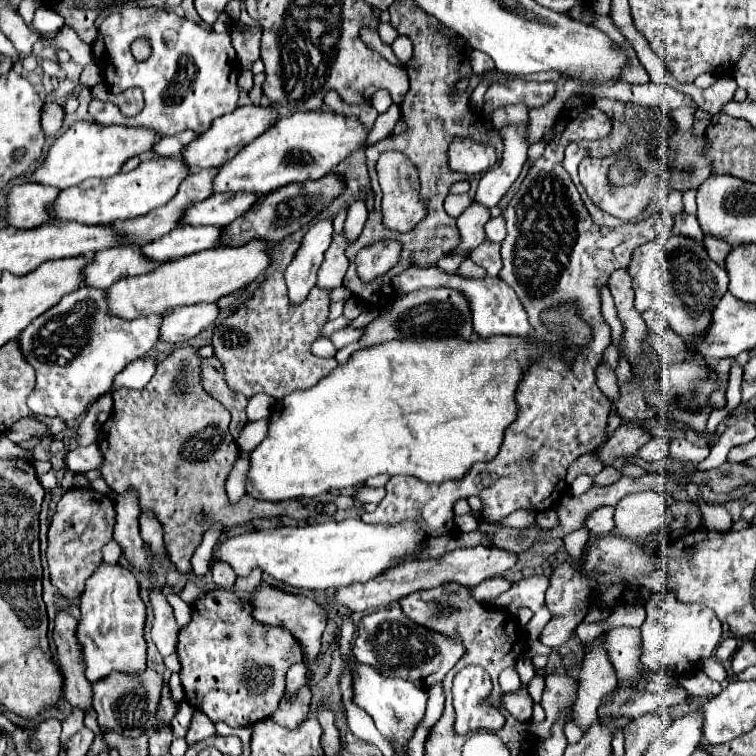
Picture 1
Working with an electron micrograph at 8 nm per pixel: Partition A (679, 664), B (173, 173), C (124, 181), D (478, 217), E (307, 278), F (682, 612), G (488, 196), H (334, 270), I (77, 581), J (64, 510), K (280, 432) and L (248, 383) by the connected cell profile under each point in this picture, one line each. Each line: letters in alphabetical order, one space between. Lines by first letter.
A F
B C
D
E
G
H
I J
K
L

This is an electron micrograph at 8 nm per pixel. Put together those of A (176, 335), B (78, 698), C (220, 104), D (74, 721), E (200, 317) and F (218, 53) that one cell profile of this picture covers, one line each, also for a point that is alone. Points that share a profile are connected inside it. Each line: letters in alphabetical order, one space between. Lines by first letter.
A E
B
C F
D

